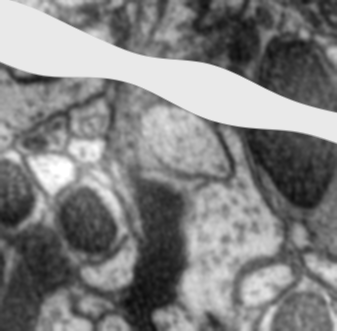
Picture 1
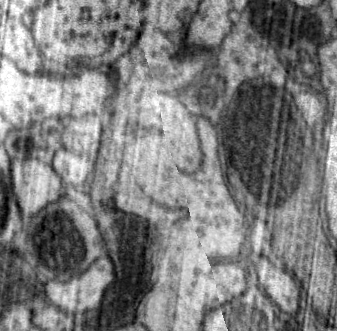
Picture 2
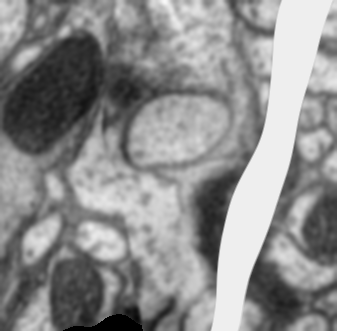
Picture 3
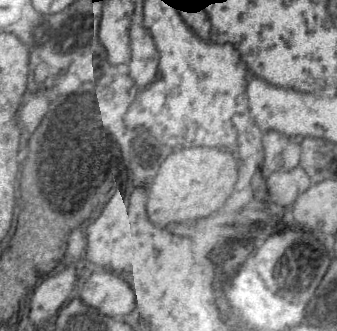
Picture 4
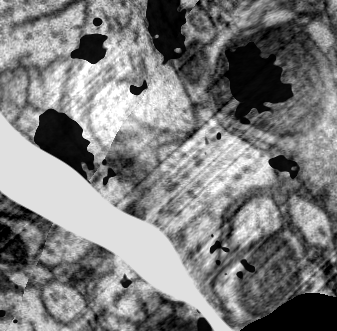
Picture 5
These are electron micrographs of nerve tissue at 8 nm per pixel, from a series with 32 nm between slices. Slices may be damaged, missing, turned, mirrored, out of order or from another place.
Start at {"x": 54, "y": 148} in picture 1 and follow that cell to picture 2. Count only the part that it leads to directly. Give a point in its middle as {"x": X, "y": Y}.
{"x": 41, "y": 141}

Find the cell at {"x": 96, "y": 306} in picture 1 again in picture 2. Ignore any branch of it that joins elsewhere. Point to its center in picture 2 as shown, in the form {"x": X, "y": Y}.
{"x": 49, "y": 319}

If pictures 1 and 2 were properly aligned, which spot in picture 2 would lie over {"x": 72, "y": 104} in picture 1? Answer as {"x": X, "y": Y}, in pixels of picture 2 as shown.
{"x": 68, "y": 113}

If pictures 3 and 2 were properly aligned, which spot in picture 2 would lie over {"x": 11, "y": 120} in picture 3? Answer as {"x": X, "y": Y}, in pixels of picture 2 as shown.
{"x": 295, "y": 177}

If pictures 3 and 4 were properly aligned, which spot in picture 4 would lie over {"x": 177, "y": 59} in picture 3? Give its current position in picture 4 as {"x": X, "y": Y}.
{"x": 190, "y": 115}

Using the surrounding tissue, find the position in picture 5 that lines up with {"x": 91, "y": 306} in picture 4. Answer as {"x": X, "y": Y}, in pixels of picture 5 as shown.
{"x": 270, "y": 233}

